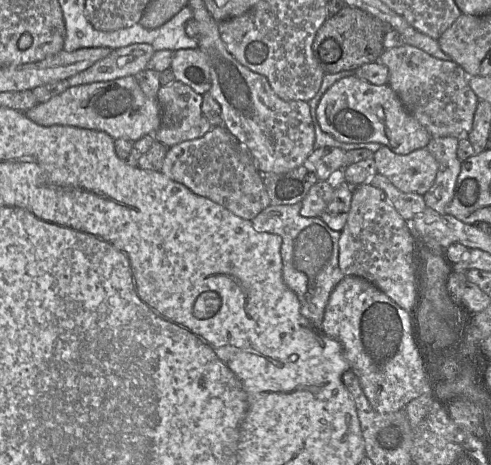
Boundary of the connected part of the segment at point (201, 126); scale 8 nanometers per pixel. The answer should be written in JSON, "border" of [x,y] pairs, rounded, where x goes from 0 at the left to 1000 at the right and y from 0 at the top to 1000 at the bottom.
{"border":[[[358,172],[350,181],[328,185],[318,213],[328,237],[328,269],[312,290],[316,301],[342,318],[381,301],[407,297],[434,273],[411,243],[413,206],[367,174]]]}

